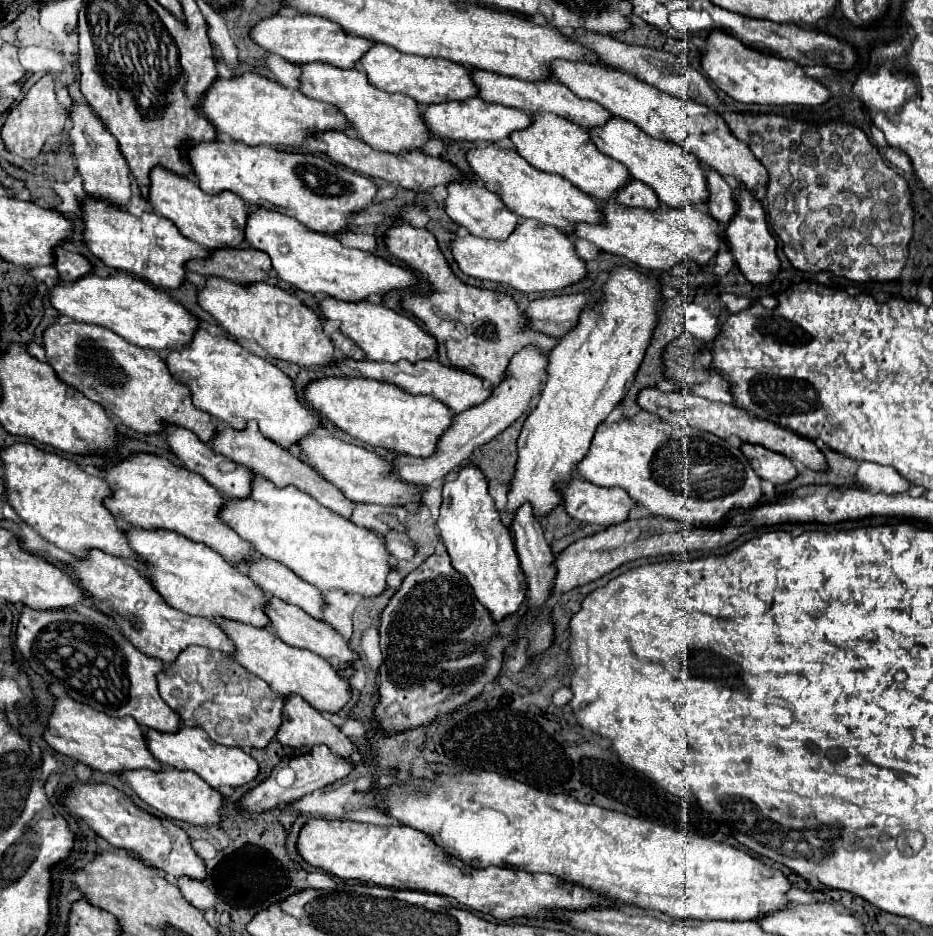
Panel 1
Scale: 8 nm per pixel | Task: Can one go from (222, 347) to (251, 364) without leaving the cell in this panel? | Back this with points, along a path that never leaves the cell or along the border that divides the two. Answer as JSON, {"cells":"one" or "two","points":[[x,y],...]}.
{"cells":"one","points":[[246,367]]}

